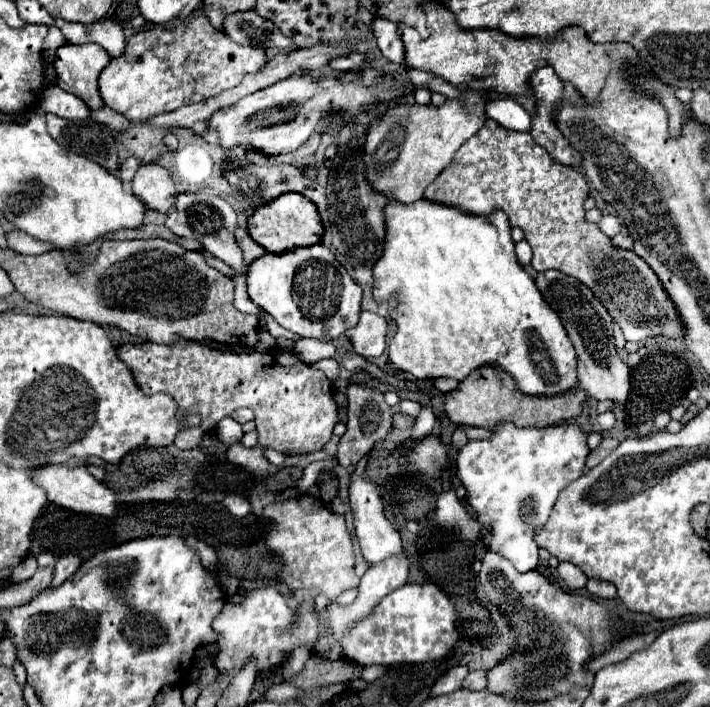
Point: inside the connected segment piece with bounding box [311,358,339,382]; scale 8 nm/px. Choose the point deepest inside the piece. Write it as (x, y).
(331, 367)

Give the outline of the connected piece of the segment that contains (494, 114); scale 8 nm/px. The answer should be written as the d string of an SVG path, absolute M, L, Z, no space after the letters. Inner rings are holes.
M513 98L489 100L485 114L487 114L487 118L499 122L501 126L505 126L509 130L531 130L529 114Z

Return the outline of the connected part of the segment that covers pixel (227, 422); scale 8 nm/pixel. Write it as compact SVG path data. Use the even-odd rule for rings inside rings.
M223 418L219 424L217 424L217 438L231 446L235 442L239 442L243 438L243 430L241 430L241 424L235 422L233 418Z

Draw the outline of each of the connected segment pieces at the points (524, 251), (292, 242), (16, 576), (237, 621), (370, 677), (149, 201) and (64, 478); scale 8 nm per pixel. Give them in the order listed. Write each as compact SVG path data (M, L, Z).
M521 240L521 242L517 242L515 248L517 248L517 260L519 260L519 264L521 266L529 264L531 262L531 246L529 246L529 242Z
M287 192L287 194L281 194L279 198L275 198L273 202L269 202L267 206L259 208L249 218L249 234L267 252L281 254L285 250L321 244L321 240L323 240L323 224L321 224L319 212L313 206L313 202L309 202L303 194Z
M27 556L13 572L11 572L11 580L13 582L23 582L27 578L31 578L31 574L35 574L37 570L37 560L33 556Z
M275 586L243 590L243 602L239 606L225 604L223 612L213 622L215 632L219 632L217 648L219 654L215 658L215 668L223 674L237 670L245 664L249 656L257 658L259 672L277 668L285 662L287 654L297 646L313 646L317 638L317 618L313 616L313 600L305 600L303 606L291 610L285 598L275 590Z
M370 665L363 666L361 671L361 679L367 681L369 683L375 681L375 678L380 678L381 676L387 674L389 672L389 668L381 665Z
M141 164L131 180L133 194L151 210L167 212L177 196L173 180L159 164Z
M39 466L39 470L33 472L33 482L37 482L37 486L41 486L47 492L47 498L51 502L73 512L113 516L117 510L115 492L109 490L103 482L95 480L85 466Z

